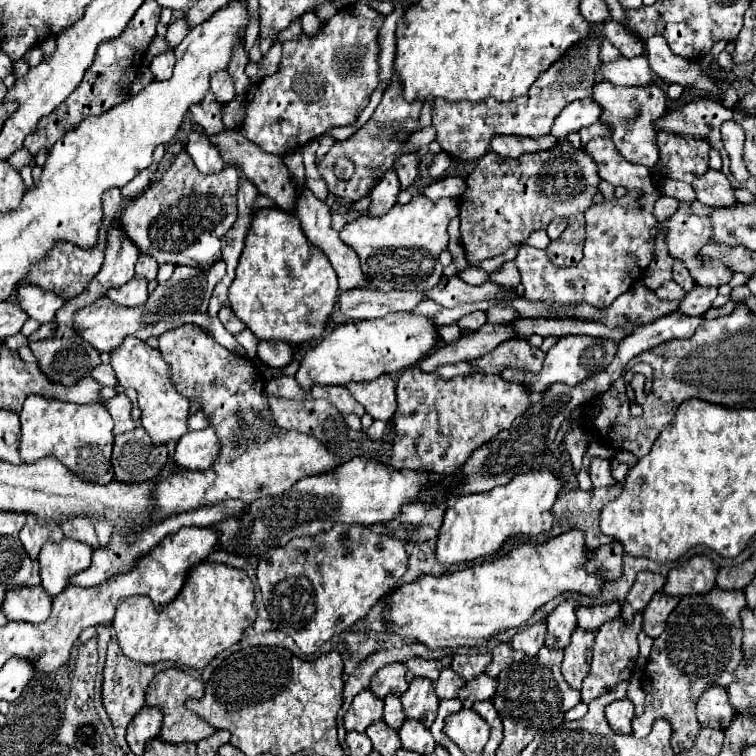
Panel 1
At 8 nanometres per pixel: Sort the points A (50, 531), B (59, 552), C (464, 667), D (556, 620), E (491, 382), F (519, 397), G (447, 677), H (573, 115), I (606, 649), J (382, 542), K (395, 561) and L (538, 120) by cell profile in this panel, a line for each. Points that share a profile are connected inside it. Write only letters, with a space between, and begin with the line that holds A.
A
B
C
D
E F
G
H
I
J K
L

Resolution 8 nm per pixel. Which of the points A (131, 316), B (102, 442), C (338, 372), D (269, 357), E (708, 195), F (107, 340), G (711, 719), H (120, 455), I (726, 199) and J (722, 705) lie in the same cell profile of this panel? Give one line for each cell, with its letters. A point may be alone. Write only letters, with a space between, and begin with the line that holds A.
A F
B
C
D
E I
G J
H

